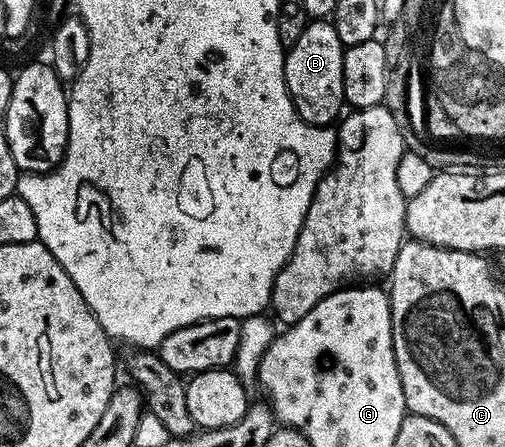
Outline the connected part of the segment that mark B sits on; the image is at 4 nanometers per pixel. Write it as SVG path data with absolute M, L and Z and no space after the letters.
M314 18L302 29L300 38L289 45L284 62L286 89L294 108L310 124L333 125L343 115L346 104L344 94L344 46L340 34L336 34L333 23L326 18Z

